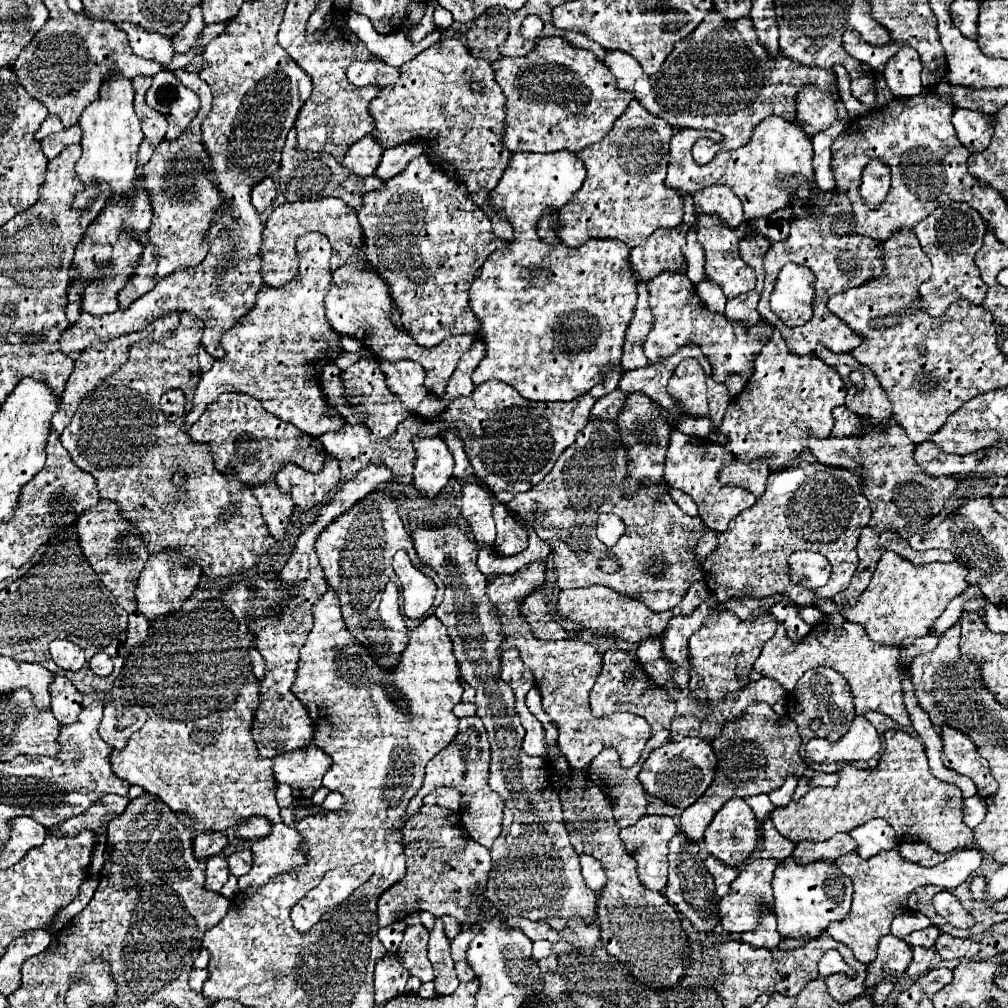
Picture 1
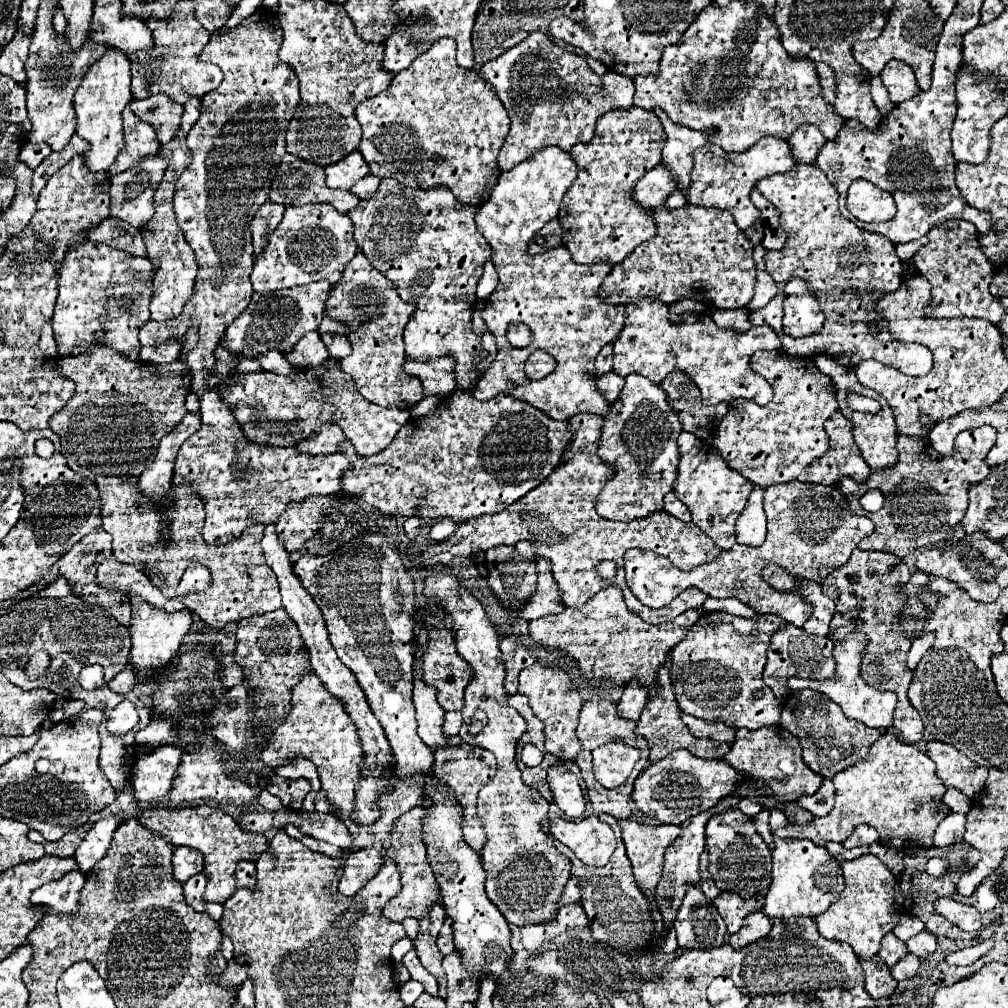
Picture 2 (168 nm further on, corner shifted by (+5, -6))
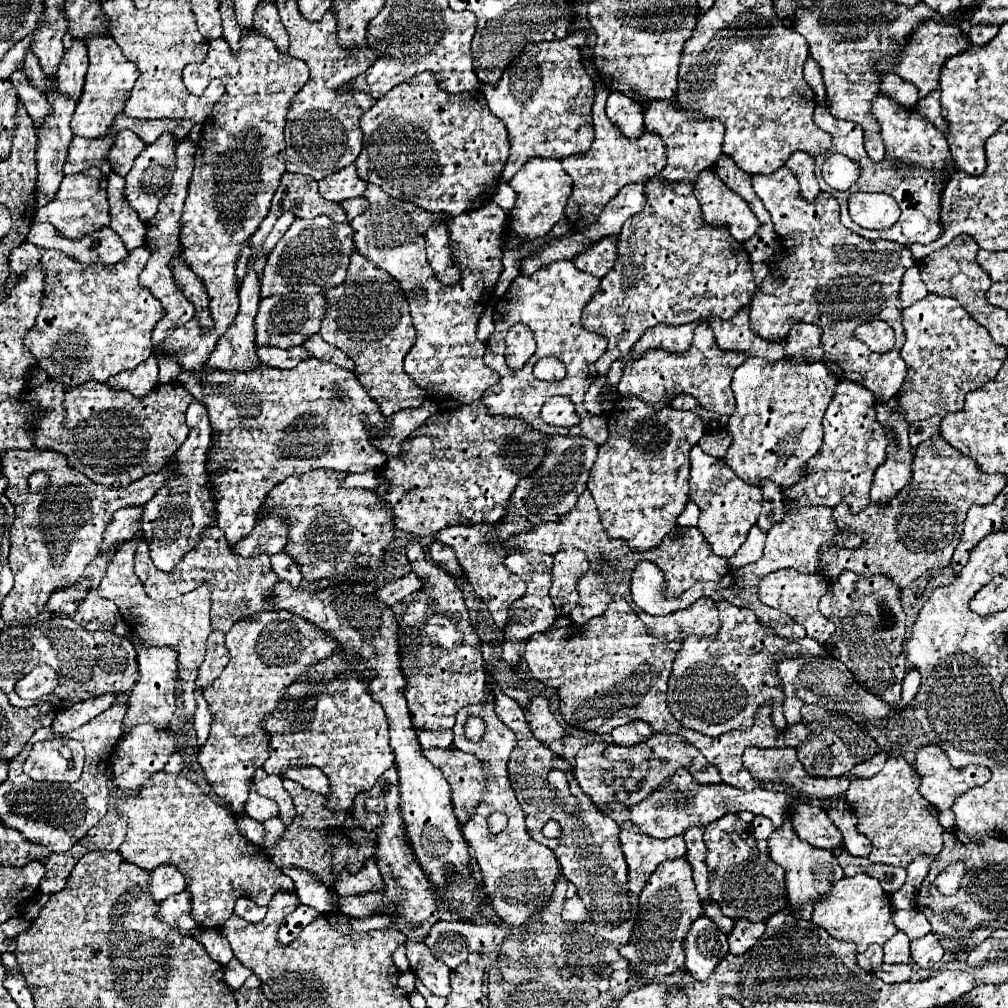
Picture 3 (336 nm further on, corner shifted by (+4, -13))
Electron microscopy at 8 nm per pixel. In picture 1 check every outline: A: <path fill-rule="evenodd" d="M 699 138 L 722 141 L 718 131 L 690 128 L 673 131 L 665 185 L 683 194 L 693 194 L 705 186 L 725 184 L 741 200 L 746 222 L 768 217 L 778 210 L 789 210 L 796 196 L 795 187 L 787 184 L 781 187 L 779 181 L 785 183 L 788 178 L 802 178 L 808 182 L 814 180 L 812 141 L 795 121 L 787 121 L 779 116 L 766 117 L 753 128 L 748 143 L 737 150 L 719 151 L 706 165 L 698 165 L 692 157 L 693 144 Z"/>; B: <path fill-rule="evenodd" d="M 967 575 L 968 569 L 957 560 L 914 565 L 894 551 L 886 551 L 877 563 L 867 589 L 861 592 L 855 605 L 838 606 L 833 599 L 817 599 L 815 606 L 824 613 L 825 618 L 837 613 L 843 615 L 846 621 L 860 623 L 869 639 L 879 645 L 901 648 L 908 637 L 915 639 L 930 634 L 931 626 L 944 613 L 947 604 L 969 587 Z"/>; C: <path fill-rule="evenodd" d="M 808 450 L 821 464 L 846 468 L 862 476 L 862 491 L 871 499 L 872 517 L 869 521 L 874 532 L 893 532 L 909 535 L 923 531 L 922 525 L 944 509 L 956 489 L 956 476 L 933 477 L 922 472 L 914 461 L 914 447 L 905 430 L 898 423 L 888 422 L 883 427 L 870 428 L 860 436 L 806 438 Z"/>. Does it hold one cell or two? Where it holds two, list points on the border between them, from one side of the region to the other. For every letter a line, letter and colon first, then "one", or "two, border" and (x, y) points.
A: one
B: one
C: one

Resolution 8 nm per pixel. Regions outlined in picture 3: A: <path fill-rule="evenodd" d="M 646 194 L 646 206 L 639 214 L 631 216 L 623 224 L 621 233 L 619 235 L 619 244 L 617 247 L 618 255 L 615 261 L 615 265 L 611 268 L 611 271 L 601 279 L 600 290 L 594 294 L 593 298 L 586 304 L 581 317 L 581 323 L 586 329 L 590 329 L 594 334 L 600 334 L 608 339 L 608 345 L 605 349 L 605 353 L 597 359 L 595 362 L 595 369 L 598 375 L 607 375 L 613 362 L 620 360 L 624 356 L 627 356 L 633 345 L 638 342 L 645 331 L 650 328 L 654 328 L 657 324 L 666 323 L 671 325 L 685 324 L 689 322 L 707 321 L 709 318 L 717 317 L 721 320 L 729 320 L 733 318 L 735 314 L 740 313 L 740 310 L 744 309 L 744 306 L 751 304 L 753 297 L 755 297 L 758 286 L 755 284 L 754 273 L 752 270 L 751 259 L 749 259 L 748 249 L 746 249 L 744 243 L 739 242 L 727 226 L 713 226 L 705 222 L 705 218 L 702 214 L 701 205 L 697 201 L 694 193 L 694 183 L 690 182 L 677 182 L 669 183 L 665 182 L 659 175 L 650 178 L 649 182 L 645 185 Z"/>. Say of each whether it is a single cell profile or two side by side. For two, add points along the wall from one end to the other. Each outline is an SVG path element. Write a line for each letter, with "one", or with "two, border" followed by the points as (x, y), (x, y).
A: one

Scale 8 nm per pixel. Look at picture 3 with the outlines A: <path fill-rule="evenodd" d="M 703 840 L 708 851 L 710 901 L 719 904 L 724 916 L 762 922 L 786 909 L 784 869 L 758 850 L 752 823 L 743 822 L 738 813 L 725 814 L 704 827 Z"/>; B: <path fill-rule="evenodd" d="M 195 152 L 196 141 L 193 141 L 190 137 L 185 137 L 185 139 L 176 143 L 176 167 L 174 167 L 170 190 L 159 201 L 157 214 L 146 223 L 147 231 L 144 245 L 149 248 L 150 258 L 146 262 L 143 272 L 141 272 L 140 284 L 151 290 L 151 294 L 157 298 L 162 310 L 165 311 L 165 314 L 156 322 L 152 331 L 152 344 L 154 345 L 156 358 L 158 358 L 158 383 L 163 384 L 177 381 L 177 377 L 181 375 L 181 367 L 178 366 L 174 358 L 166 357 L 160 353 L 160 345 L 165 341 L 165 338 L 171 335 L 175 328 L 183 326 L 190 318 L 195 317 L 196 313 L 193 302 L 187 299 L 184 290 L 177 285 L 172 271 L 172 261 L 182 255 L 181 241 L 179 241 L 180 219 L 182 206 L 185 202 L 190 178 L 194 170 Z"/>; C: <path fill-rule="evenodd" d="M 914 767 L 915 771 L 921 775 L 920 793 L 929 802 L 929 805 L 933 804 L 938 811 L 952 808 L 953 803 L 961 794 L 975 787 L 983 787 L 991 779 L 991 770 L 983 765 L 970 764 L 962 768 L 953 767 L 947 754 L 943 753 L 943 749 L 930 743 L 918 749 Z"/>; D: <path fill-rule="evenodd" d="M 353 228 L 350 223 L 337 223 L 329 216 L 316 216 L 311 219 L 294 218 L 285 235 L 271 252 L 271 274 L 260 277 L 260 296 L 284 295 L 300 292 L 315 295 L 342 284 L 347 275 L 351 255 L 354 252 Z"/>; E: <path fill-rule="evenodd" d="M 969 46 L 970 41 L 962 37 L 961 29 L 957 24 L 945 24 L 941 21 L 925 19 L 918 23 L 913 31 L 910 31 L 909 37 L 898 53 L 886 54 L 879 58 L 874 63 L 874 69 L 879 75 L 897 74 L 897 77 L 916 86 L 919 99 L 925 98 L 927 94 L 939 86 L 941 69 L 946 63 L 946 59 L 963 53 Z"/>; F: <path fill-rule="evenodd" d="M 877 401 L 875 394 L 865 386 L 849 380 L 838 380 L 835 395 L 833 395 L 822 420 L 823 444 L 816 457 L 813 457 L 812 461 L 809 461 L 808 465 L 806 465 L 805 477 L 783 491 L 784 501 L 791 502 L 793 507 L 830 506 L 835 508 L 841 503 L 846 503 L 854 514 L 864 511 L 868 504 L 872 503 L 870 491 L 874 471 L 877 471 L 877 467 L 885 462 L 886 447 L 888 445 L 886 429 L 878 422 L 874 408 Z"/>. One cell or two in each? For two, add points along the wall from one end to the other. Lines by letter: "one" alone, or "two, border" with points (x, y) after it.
A: one
B: one
C: one
D: one
E: one
F: one

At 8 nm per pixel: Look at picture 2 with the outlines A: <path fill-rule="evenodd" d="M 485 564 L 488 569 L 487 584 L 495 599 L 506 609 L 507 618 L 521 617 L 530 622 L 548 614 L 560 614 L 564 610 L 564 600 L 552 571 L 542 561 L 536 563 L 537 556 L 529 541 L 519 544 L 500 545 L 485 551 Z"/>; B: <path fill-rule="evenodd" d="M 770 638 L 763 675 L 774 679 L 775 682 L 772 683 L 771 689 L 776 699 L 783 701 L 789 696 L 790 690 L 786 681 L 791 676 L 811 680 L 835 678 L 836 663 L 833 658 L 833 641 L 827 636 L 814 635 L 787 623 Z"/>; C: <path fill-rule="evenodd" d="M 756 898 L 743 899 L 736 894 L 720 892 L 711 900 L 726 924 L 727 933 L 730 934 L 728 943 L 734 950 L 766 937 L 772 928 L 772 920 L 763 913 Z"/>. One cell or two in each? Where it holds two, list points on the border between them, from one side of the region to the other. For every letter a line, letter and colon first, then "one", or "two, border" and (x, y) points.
A: two, border (536, 563), (536, 588), (531, 597), (516, 612), (519, 616)
B: one
C: two, border (761, 909), (750, 912), (743, 919), (739, 929), (730, 935)

